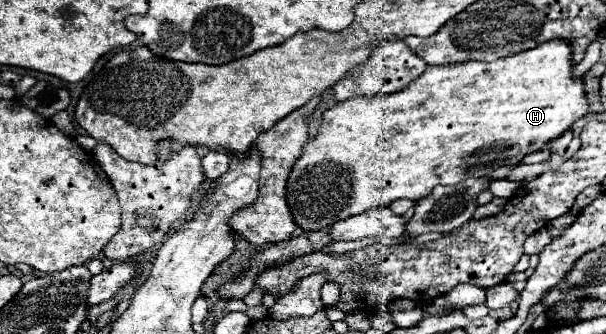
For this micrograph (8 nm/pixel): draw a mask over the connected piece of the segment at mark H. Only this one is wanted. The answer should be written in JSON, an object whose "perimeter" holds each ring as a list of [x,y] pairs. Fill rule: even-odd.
{"perimeter":[[[553,38],[553,40],[543,42],[531,50],[523,50],[515,56],[499,58],[493,62],[469,60],[469,62],[461,62],[461,64],[427,66],[427,70],[417,80],[413,80],[413,84],[403,88],[401,92],[357,96],[357,98],[339,102],[337,106],[325,110],[317,136],[305,144],[301,158],[295,162],[295,166],[289,174],[289,180],[287,180],[287,200],[289,200],[289,206],[291,206],[291,212],[293,212],[297,226],[303,230],[325,230],[329,224],[333,224],[341,218],[361,214],[361,212],[375,208],[375,206],[389,206],[393,200],[399,200],[399,198],[407,198],[407,200],[415,202],[419,198],[429,196],[437,184],[457,184],[469,176],[487,176],[495,168],[515,166],[527,154],[543,150],[553,140],[557,140],[565,130],[569,130],[579,118],[583,118],[589,110],[589,102],[587,102],[587,94],[585,94],[585,82],[581,78],[573,76],[573,60],[571,58],[573,58],[573,48],[571,48],[569,40]]]}

